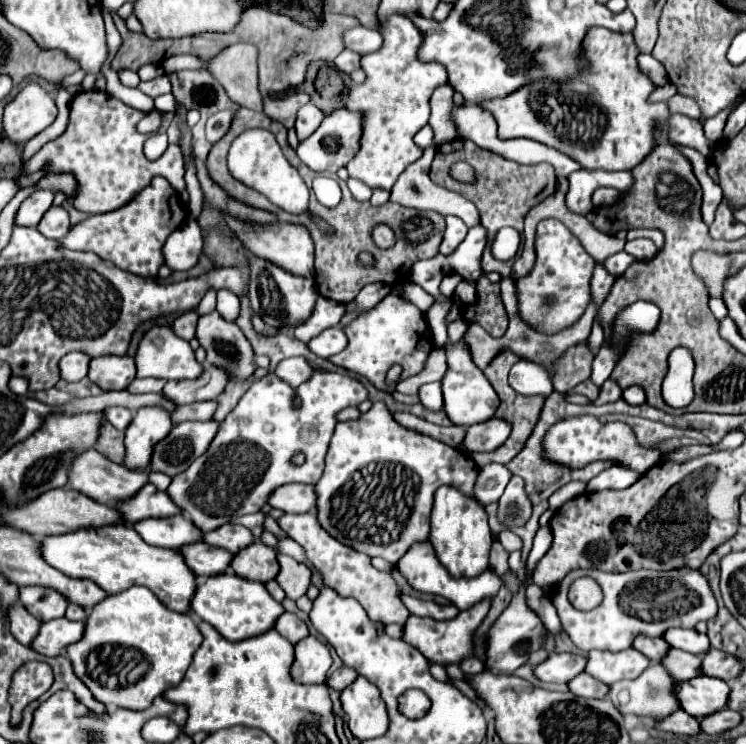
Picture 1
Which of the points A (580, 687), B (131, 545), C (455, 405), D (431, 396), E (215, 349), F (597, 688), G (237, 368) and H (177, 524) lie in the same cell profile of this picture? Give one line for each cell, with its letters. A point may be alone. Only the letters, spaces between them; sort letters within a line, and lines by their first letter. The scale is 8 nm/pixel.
A F
B
C
D
E G
H

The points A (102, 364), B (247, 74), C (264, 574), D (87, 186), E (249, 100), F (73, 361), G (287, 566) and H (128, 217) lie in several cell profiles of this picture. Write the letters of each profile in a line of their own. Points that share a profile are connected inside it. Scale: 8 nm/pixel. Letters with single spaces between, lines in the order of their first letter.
A
B E
C
D
F
G
H

